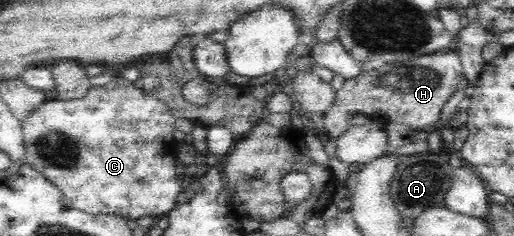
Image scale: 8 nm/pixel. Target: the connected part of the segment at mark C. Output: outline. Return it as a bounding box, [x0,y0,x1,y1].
[20,77,183,220]

